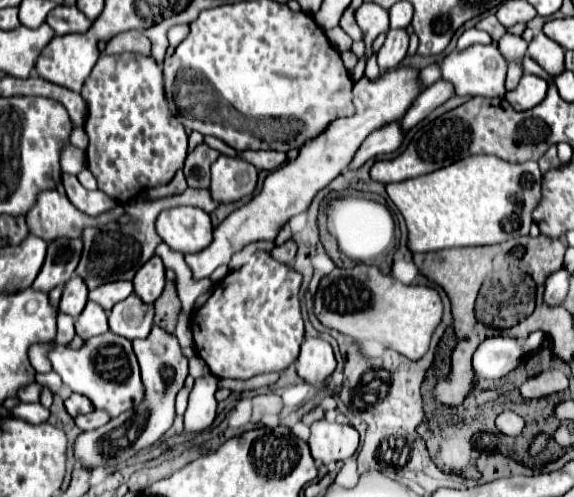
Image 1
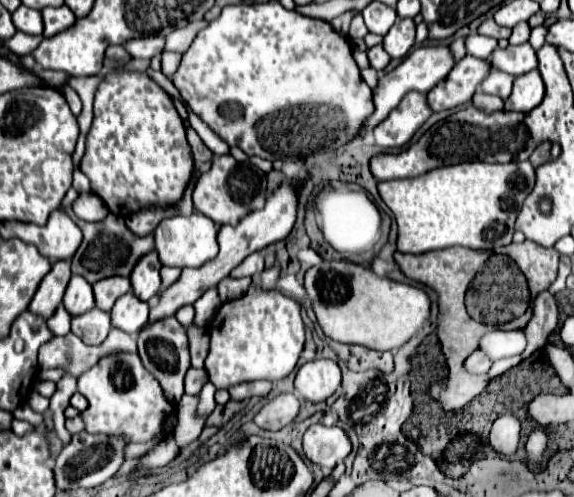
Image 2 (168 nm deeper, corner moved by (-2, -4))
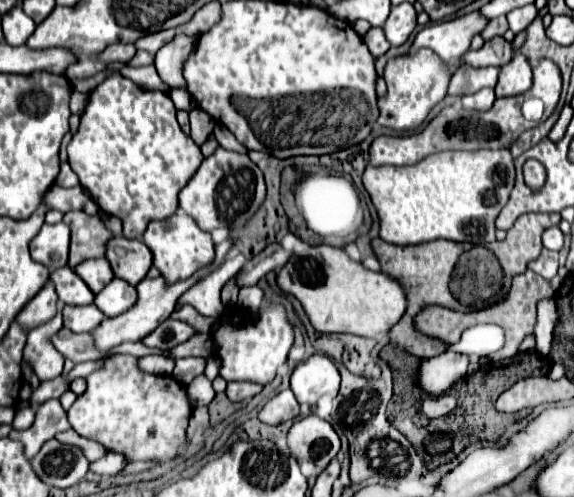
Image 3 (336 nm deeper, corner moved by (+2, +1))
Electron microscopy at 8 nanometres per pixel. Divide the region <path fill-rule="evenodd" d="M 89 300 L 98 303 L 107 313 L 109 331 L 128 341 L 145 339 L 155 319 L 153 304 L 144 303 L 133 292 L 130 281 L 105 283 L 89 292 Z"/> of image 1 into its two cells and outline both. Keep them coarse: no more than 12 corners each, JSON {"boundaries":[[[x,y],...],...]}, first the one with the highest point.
{"boundaries":[[[115,281],[93,289],[89,300],[109,314],[132,293],[130,281]],[[134,292],[107,314],[109,331],[130,342],[148,337],[154,305]]]}

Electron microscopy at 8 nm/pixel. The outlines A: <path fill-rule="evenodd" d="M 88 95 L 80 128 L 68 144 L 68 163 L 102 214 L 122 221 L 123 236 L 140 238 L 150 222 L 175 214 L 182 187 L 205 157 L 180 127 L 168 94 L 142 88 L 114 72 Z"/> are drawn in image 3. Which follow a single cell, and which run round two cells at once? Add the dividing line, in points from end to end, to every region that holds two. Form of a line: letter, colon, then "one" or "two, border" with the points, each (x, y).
A: one

